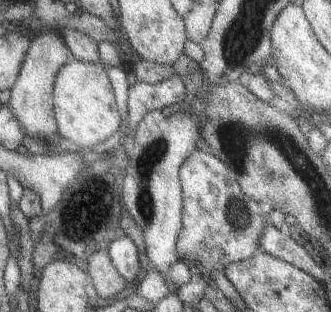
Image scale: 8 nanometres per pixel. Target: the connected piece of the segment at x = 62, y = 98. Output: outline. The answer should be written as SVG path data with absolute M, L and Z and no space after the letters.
M72 60L61 67L53 83L52 100L55 104L56 125L59 134L81 146L83 151L108 139L121 127L121 117L116 105L110 80L103 65Z

